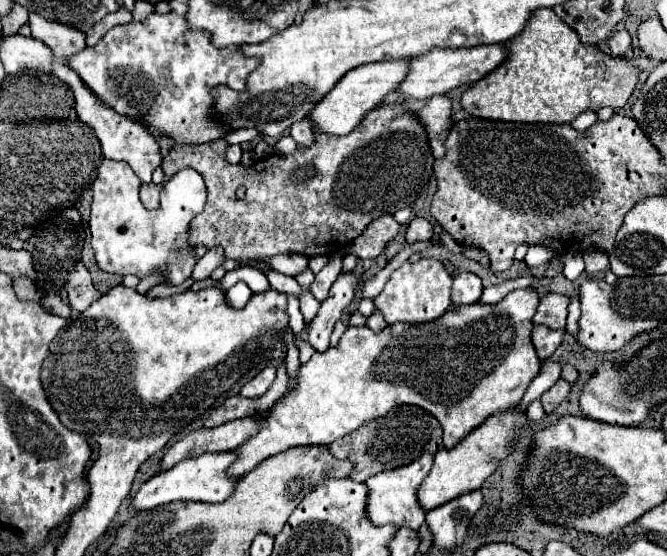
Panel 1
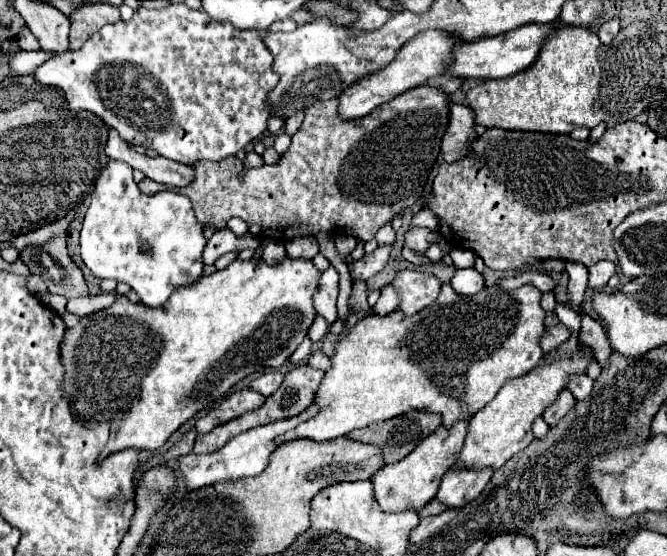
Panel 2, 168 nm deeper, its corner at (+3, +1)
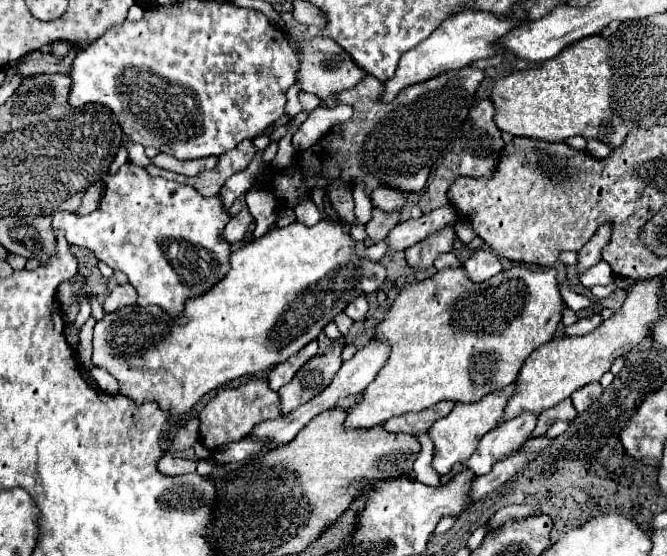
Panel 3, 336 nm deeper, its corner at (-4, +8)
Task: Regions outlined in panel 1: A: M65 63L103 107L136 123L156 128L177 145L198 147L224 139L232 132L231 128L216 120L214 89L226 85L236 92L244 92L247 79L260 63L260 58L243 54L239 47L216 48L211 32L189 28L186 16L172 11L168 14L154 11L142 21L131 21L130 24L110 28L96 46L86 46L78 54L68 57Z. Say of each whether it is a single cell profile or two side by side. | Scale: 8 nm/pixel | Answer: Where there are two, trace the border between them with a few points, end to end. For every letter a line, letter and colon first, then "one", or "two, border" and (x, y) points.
A: one

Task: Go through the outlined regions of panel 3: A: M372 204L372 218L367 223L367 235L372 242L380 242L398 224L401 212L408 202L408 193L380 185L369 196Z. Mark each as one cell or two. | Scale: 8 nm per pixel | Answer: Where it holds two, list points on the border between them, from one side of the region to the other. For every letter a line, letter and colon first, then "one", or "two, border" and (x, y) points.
A: two, border (372, 209), (378, 208), (386, 212), (398, 211), (400, 213)

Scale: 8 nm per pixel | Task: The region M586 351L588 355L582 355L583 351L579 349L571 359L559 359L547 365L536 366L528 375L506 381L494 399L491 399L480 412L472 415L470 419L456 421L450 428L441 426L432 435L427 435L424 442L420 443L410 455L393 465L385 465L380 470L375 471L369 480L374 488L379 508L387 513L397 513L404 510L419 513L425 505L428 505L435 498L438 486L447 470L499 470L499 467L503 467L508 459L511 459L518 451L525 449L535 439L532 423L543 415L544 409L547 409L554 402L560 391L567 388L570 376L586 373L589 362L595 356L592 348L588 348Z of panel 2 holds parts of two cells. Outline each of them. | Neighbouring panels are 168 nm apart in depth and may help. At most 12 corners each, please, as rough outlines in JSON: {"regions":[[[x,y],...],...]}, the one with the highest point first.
{"regions":[[[592,348],[506,381],[467,419],[449,470],[499,470],[586,373]],[[441,426],[369,477],[383,512],[422,511],[466,436]]]}

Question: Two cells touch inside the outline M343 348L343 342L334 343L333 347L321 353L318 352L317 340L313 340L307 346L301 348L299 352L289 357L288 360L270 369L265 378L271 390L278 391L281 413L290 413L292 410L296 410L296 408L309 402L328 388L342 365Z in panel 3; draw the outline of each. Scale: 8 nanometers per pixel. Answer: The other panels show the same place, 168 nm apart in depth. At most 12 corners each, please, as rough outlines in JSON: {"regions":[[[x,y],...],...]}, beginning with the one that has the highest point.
{"regions":[[[313,340],[265,377],[271,390],[291,382],[318,355]],[[343,342],[319,352],[278,391],[281,413],[328,388],[342,365]]]}

